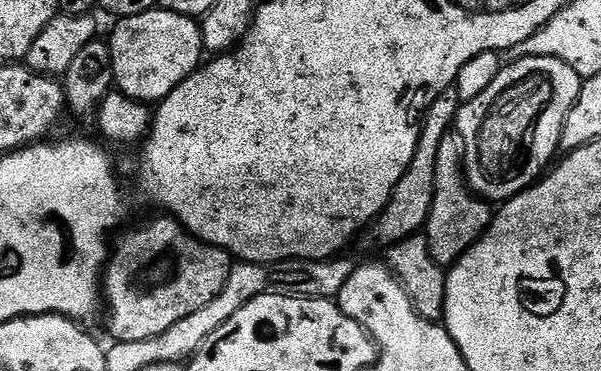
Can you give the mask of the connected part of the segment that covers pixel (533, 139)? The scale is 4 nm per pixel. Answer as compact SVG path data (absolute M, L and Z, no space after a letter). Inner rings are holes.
M556 58L508 61L500 69L497 80L493 80L481 96L466 99L460 105L455 118L454 129L459 130L459 138L463 141L463 166L467 169L465 181L468 187L484 200L506 200L535 185L540 175L552 165L551 157L560 153L561 128L565 128L565 116L569 116L573 104L577 104L582 87L583 79L579 74Z

